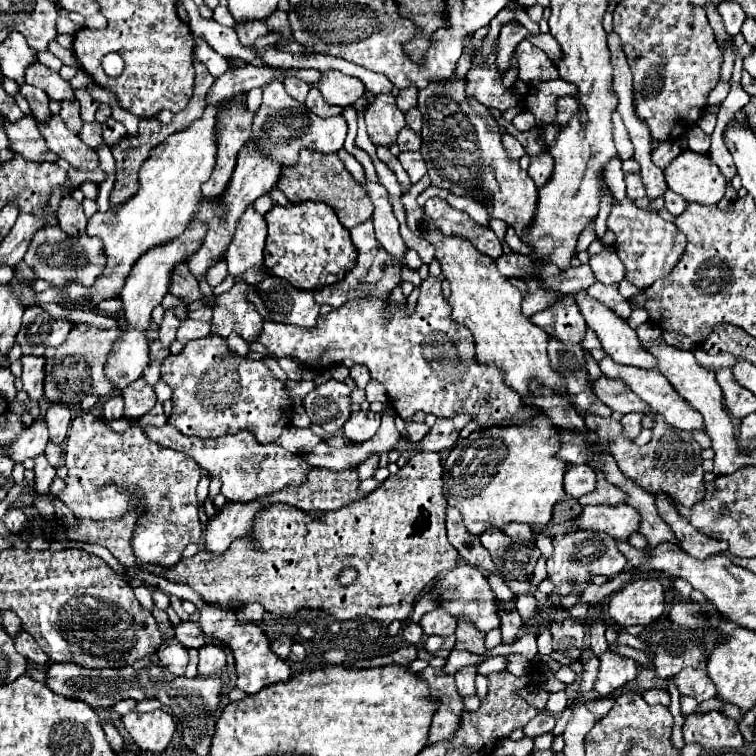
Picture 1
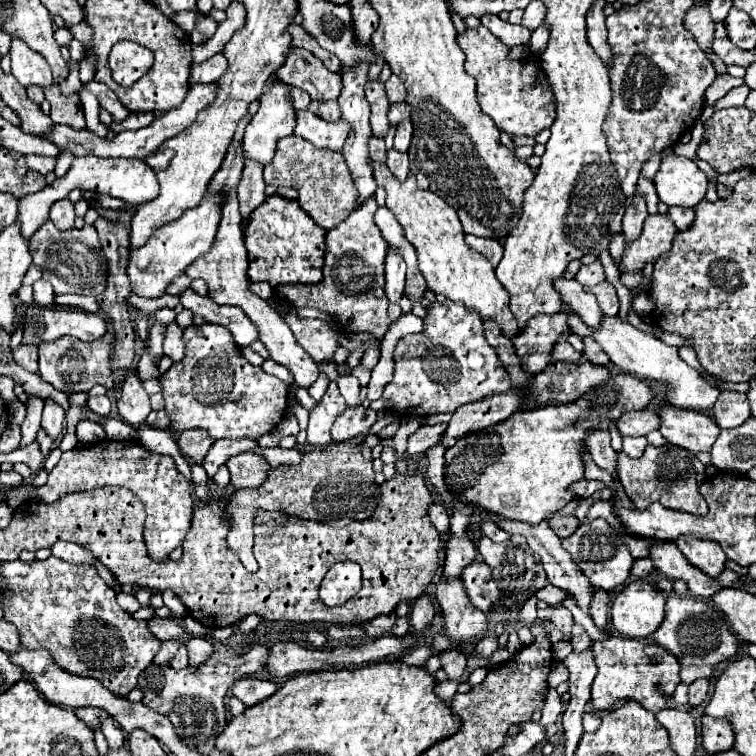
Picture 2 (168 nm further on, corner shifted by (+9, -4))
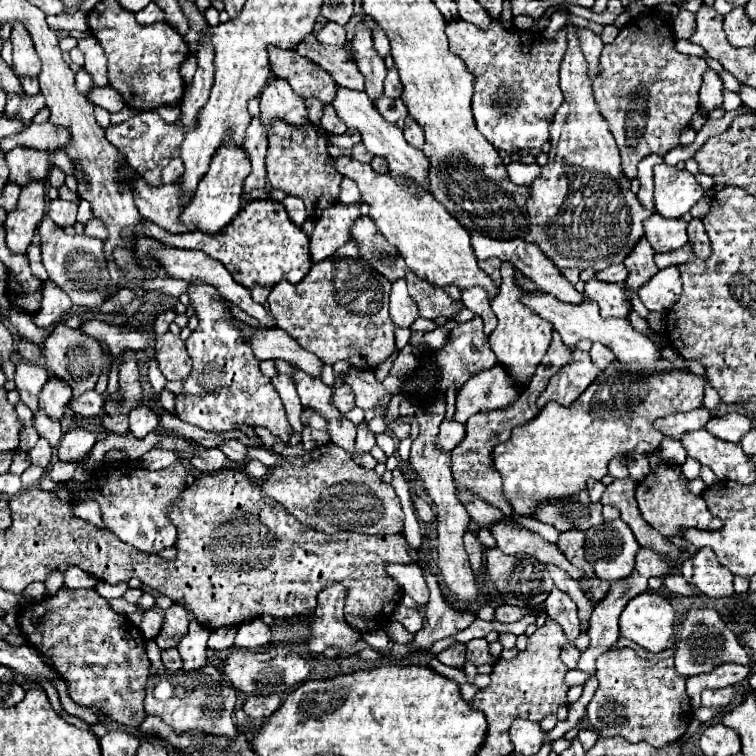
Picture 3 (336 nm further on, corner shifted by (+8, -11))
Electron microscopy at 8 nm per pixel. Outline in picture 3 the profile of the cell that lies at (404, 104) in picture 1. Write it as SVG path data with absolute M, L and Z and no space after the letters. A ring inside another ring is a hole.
M390 68L388 76L384 80L384 94L390 96L390 98L400 98L402 92L404 92L404 86L400 82L400 76L398 76L396 68Z

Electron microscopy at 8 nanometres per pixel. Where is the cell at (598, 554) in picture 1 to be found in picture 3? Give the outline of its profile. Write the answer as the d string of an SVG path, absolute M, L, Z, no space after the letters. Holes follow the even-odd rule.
M620 518L586 530L584 556L602 582L614 584L626 580L632 574L638 548L640 544L632 536L632 530Z

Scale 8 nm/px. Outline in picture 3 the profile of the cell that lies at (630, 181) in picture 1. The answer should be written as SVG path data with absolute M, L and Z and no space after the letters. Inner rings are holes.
M650 10L634 20L630 20L612 44L606 44L600 56L600 72L592 80L592 90L600 112L606 118L610 132L618 144L622 156L622 170L628 180L636 178L636 164L650 154L664 156L680 144L682 130L690 124L692 116L698 112L698 92L702 86L702 74L708 70L708 64L702 58L680 54L676 48L676 38L672 34L670 22L662 18L662 12Z

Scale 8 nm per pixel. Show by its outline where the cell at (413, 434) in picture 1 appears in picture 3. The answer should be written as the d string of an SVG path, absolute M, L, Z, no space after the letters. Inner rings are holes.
M444 420L440 424L440 432L436 436L436 446L442 450L452 450L464 438L464 424L456 420Z

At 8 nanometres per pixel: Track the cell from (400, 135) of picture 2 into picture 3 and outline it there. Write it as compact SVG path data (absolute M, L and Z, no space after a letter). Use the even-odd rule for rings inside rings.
M410 116L404 120L406 126L404 126L404 136L408 140L408 144L412 144L414 148L422 148L424 146L424 134L422 134L422 128L416 124L416 120L412 120Z

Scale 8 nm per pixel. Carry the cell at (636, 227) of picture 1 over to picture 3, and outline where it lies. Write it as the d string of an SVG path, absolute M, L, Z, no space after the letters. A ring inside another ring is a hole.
M652 214L644 222L644 234L654 252L670 252L682 248L688 242L686 236L686 222L664 218L660 214Z

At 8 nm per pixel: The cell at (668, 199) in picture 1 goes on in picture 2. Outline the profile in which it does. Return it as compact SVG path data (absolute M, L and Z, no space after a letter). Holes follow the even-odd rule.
M671 207L667 217L671 217L671 221L677 225L677 229L689 229L691 221L695 219L695 211L683 209L683 207Z

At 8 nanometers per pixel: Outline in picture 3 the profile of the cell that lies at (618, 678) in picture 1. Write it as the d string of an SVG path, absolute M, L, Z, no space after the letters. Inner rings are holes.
M616 648L604 652L596 660L596 678L598 678L598 690L588 704L588 720L590 724L602 734L602 736L622 736L630 742L648 742L656 748L680 740L680 736L686 732L692 716L690 698L686 694L686 676L680 676L674 668L674 658L650 662L636 654L632 648Z

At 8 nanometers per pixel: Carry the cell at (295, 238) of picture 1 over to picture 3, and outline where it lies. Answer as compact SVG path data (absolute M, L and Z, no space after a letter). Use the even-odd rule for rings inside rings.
M252 200L252 204L248 204L248 208L242 208L240 216L236 216L236 220L232 220L232 224L228 224L228 228L224 228L224 232L220 232L216 240L208 240L208 236L200 236L200 232L172 234L164 228L158 228L150 220L142 220L140 226L148 236L168 246L202 250L208 256L220 260L228 268L232 278L250 290L256 286L272 288L282 280L296 284L312 268L308 234L300 226L296 226L288 218L286 208L274 200Z

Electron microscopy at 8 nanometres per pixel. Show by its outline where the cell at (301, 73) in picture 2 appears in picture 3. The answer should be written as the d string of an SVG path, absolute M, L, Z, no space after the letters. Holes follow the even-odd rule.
M268 48L268 54L274 76L286 80L300 98L318 98L324 104L332 104L338 84L322 66L298 56L296 50Z

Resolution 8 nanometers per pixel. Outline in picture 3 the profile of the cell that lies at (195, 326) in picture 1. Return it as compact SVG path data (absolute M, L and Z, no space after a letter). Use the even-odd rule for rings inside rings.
M166 332L162 338L154 340L154 350L166 380L184 380L184 376L188 376L188 372L192 370L192 360L180 336Z

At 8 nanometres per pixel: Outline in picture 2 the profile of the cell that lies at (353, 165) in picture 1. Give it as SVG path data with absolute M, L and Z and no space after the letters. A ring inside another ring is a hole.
M371 197L355 213L351 213L343 225L327 231L327 257L323 263L323 281L319 281L319 285L279 285L275 287L275 295L295 307L325 311L335 319L339 333L369 333L381 341L391 325L391 319L387 315L389 301L385 297L387 243L373 223L375 211L377 205Z

